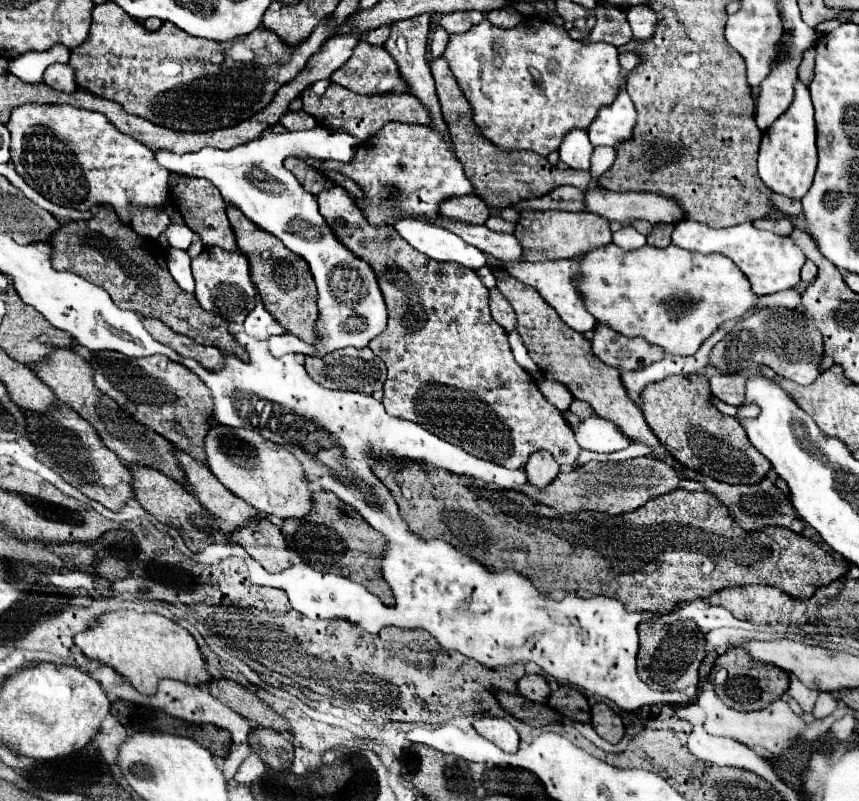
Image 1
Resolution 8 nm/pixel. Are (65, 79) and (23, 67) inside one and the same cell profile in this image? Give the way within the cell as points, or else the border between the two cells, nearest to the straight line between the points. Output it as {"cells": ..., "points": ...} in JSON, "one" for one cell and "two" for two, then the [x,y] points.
{"cells":"two","points":[[44,83],[43,75],[48,66],[51,66],[55,63],[68,63]]}

